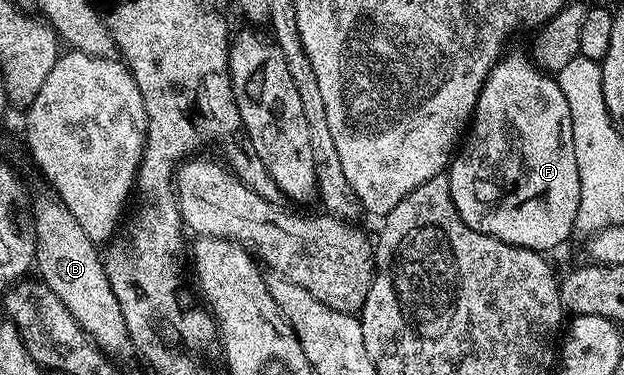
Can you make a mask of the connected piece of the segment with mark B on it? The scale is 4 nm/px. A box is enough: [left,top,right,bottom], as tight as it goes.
[33,196,132,355]

